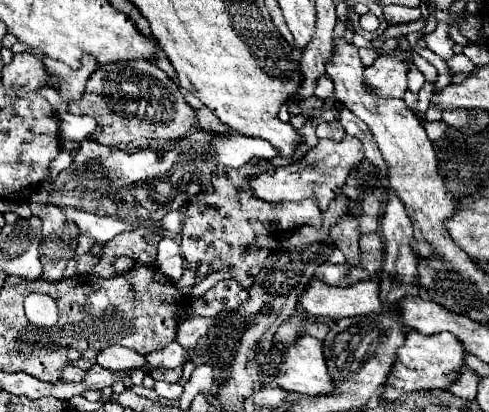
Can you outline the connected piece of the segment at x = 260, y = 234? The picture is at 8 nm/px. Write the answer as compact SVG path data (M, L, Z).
M254 157L240 169L216 169L210 177L210 183L202 187L202 193L186 203L186 219L180 231L180 253L188 267L194 269L200 277L230 269L230 277L250 289L254 277L264 267L266 257L278 249L280 241L288 239L302 225L320 227L322 215L314 199L298 203L282 201L280 205L280 201L266 203L254 197L248 181L258 173L274 173L274 167L270 161Z

